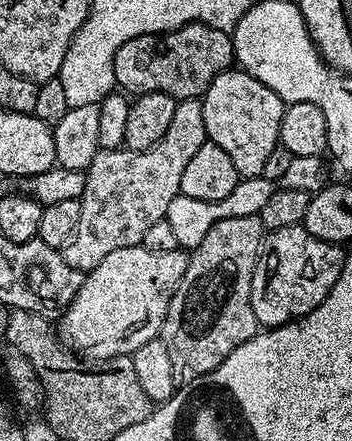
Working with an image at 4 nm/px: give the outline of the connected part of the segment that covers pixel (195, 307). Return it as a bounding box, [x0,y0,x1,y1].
[161,215,264,377]

